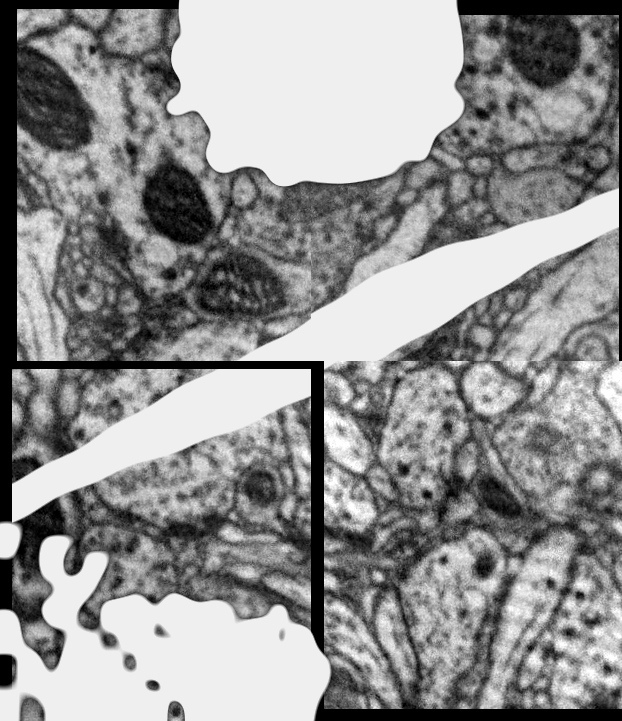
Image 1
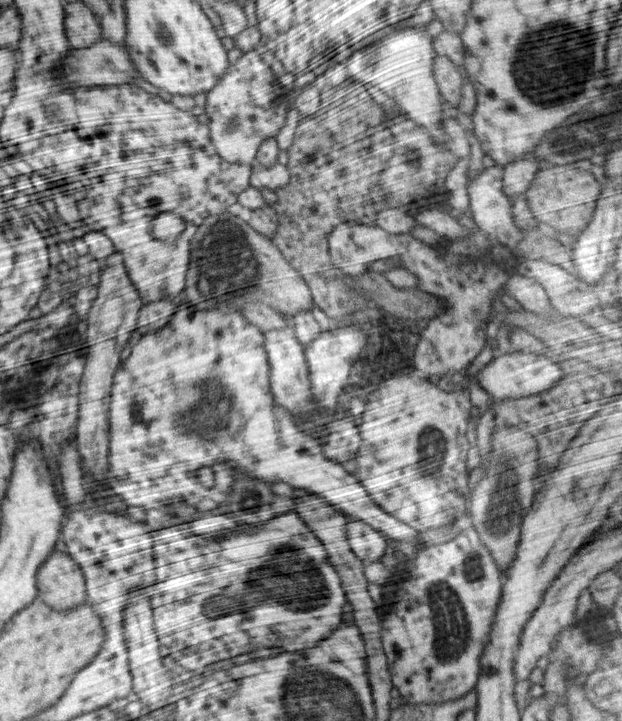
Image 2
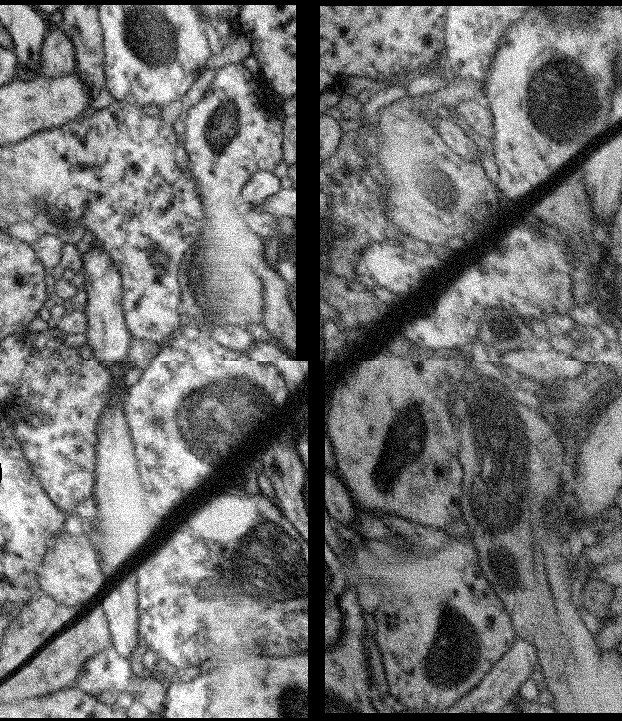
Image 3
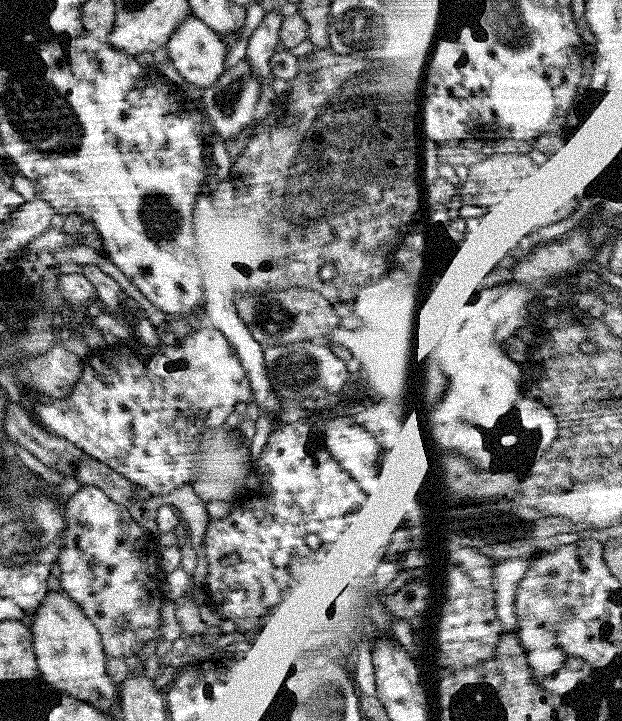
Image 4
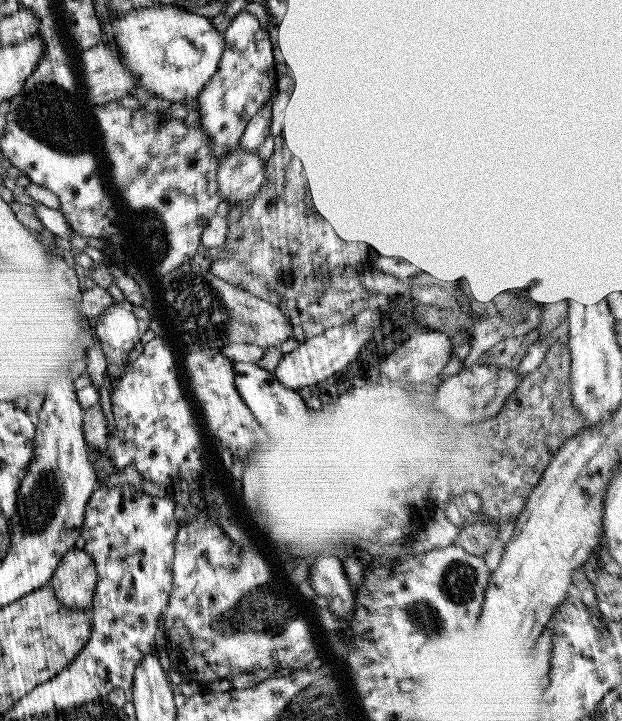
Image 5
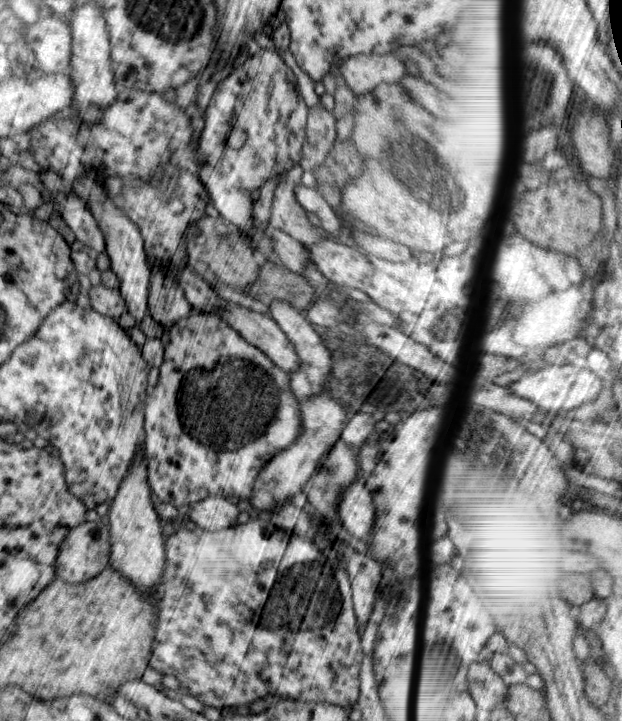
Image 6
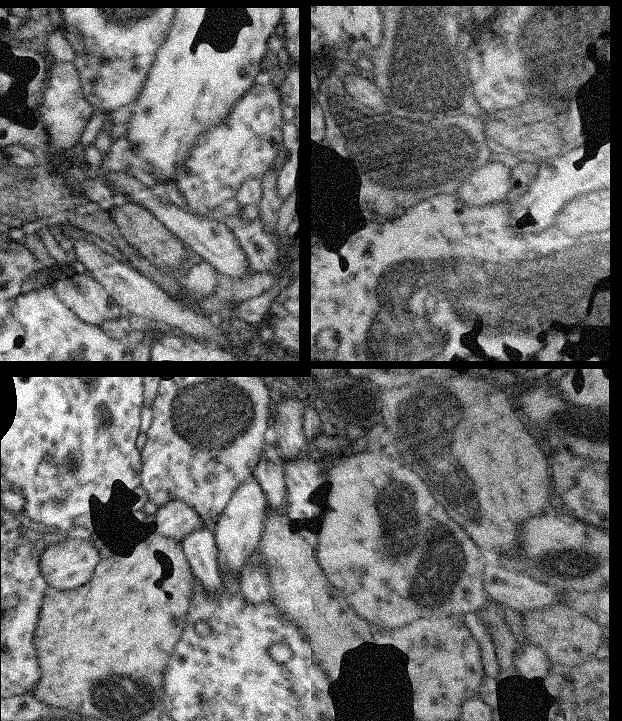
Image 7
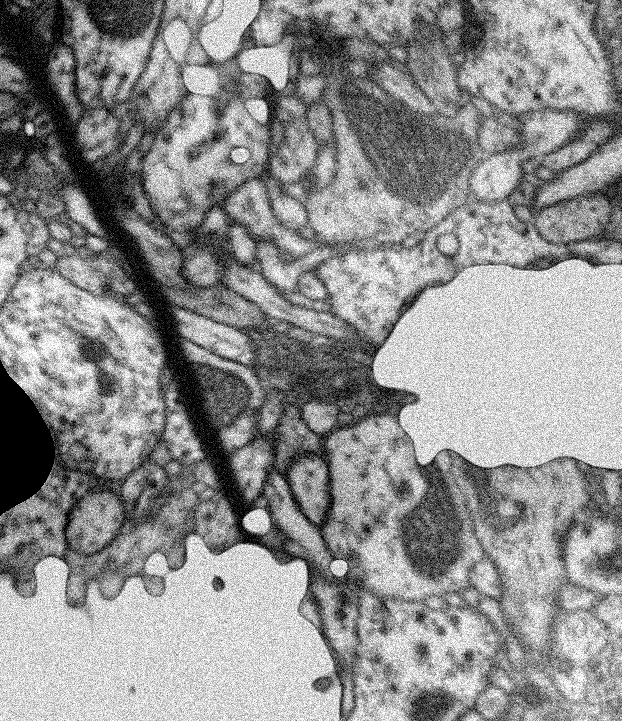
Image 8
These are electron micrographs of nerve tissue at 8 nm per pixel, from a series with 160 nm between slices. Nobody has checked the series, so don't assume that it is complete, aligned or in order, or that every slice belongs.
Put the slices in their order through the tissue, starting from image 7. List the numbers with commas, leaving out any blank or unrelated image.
7, 8, 6, 3, 2, 5, 1, 4

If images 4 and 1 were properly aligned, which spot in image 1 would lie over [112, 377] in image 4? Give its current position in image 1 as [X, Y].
[116, 376]

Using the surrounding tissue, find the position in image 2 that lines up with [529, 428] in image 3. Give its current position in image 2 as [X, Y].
[530, 446]

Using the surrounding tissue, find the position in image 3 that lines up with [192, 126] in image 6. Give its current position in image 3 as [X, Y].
[173, 150]

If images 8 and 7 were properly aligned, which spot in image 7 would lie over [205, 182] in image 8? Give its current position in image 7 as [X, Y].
[222, 186]

